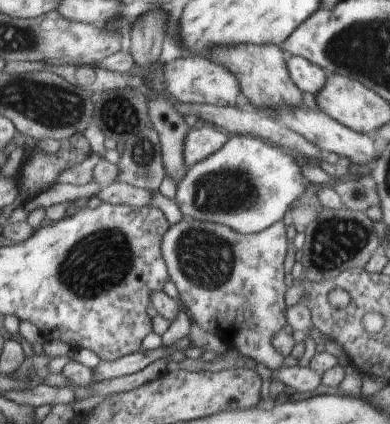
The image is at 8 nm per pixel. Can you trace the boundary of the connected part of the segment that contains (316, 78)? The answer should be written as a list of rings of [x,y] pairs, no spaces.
[[[290,56],[286,64],[292,82],[304,92],[315,95],[327,82],[327,73],[308,59]]]

